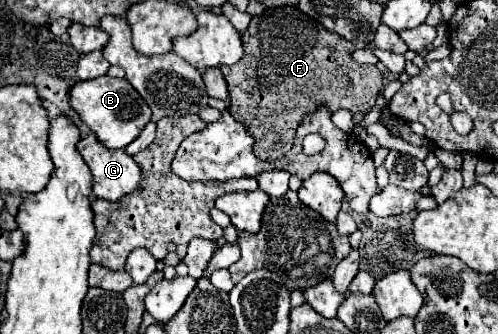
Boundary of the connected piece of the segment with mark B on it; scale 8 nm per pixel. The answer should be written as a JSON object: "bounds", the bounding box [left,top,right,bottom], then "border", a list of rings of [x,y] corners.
{"bounds":[69,76,151,148],"border":[[[99,76],[93,80],[77,82],[71,88],[69,96],[71,96],[71,108],[79,114],[81,122],[85,122],[87,128],[95,132],[97,140],[107,148],[125,148],[141,134],[145,124],[151,120],[151,110],[145,104],[145,100],[127,80],[121,78]]]}

